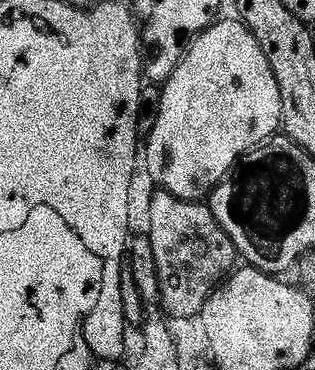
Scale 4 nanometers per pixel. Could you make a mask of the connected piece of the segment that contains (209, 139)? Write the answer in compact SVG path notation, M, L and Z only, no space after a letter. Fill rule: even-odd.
M216 21L214 26L211 26L200 38L196 38L192 42L191 48L181 60L181 64L177 64L173 76L169 76L169 80L162 83L163 95L160 98L160 114L157 116L156 127L145 138L147 170L151 173L152 180L156 182L155 186L160 191L179 197L183 201L202 203L220 184L227 181L240 159L250 154L256 146L264 145L268 140L276 137L283 125L281 88L277 88L277 76L273 76L273 68L269 68L269 60L265 56L265 52L261 52L261 44L257 44L257 40L247 31L247 27L243 25L242 21L223 21Z

